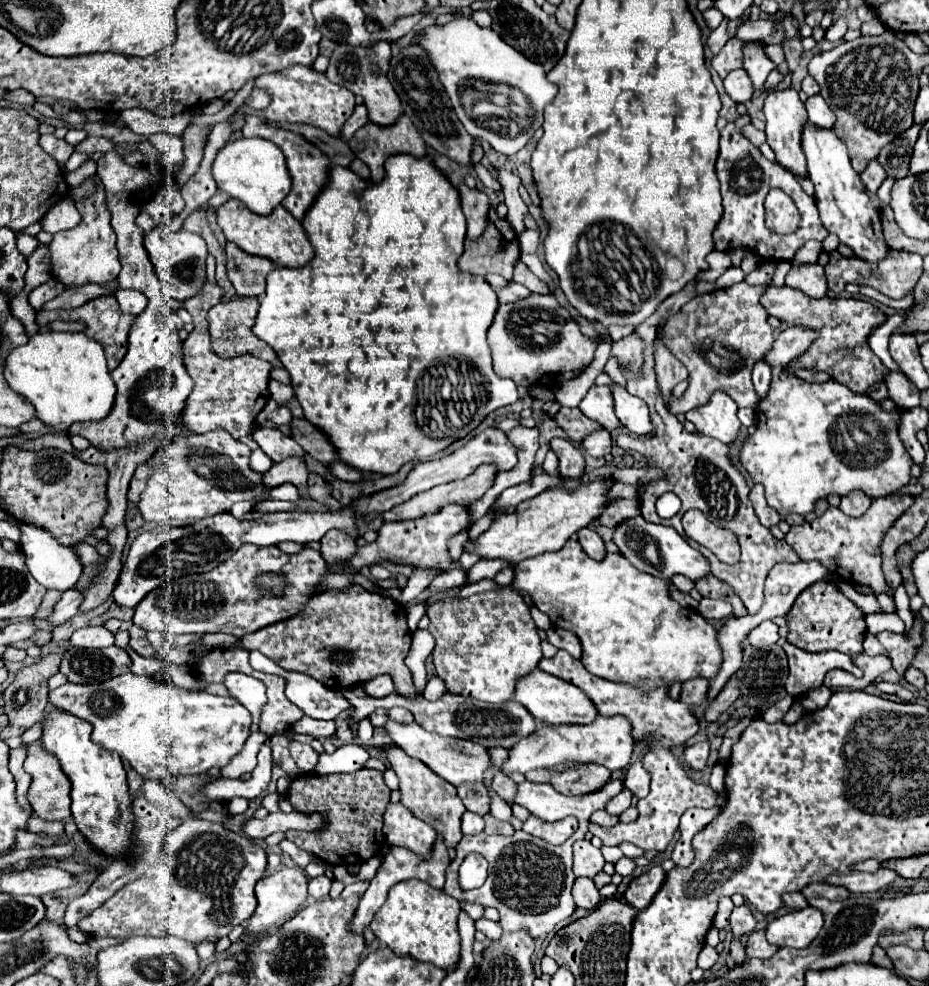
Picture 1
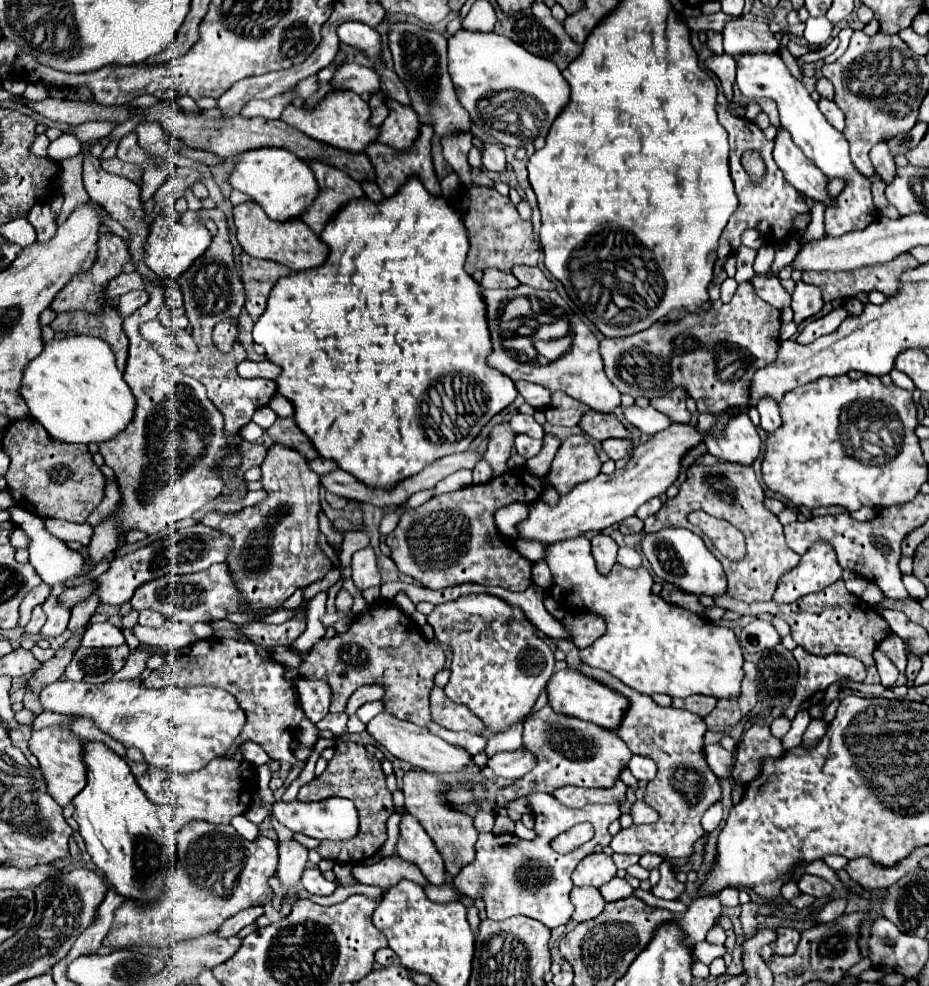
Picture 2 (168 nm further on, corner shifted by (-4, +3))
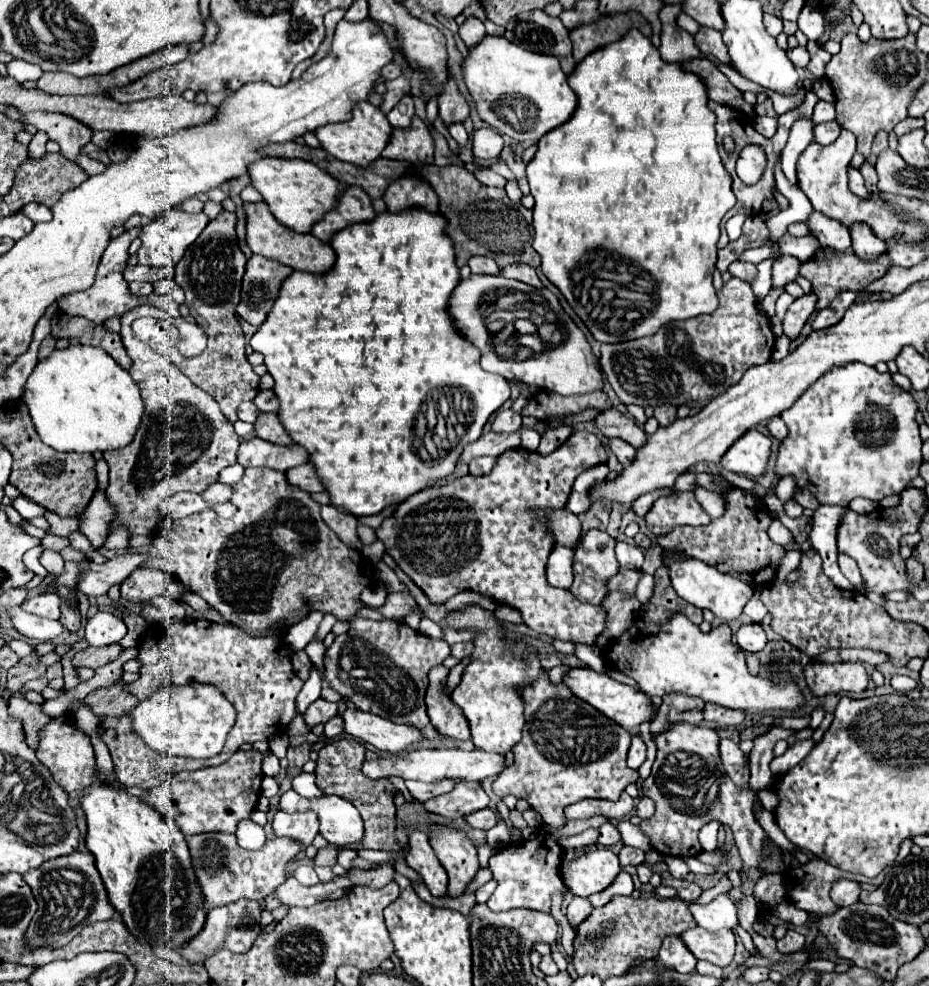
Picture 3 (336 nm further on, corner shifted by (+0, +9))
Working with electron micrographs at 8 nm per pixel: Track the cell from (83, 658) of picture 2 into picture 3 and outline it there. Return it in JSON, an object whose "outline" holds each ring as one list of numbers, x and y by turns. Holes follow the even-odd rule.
{"outline":[[107,645,107,647,87,647,83,651,77,651,73,657,73,667,91,667,99,669,111,661,115,661,121,655,123,647,117,645]]}

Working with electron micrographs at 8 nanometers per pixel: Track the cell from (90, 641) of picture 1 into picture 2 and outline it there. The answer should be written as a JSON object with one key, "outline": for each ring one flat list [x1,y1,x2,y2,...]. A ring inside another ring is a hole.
{"outline":[[91,623,81,639,81,645,83,647,117,647,117,645,123,645,125,643,125,637,121,633,121,629,117,629,115,625,111,623]]}

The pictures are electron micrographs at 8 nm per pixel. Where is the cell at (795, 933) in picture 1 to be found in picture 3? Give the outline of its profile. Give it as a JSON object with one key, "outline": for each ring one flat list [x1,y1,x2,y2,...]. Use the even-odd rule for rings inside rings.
{"outline":[[841,879,835,883,835,891,831,893,831,899,835,901,837,907,847,907,847,905,853,905,859,901,859,893,861,893,859,883]]}

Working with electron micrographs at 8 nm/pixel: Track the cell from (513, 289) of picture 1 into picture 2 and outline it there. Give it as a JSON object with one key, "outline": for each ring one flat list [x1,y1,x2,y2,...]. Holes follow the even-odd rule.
{"outline":[[485,269,479,285,481,289,499,289,499,287,517,287,519,283,511,273,501,273,497,269]]}

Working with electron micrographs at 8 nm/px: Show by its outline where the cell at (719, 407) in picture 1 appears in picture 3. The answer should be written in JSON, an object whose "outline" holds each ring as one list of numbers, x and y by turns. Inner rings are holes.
{"outline":[[753,427,749,429,749,433,743,433,727,449,719,465,733,473,759,477,765,473,769,453,771,453,771,439]]}

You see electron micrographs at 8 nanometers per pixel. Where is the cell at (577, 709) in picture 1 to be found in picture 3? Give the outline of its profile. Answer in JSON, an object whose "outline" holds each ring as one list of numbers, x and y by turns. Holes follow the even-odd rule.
{"outline":[[587,667,569,669,565,673,565,677,563,677,563,685,569,685,569,691,575,693,575,697,581,697,581,701,597,707,601,713,605,713,605,717,619,723,627,731,637,729,639,723,643,723,645,719,653,719,653,715,655,715,655,709,651,707,651,701,649,701,649,697,645,693,615,681,609,675,595,673,591,669,587,669]]}

